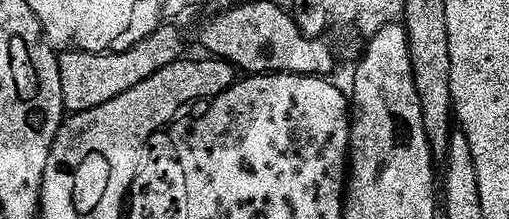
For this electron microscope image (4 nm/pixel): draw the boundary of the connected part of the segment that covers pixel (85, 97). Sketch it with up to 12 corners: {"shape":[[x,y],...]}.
{"shape":[[169,24],[117,54],[59,55],[65,111],[81,114],[181,61]]}

